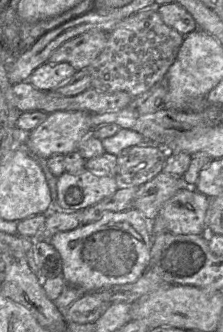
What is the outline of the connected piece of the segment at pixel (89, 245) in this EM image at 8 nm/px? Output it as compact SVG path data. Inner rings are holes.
M130 208L130 209L122 211L122 212L106 213L100 219L98 219L94 222L91 222L91 223L88 223L85 225L80 225L79 227L77 227L73 230L59 232L59 233L56 233L55 235L53 235L49 239L49 242L59 252L59 254L61 256L61 259L62 259L61 276L66 281L66 287L63 289L63 291L61 292L59 297L54 301L54 303L58 307L58 309L60 309L60 310L67 309L71 304L73 304L76 300L78 300L85 294L95 293L95 292L100 291L109 286L133 283L137 279L139 279L144 274L144 272L149 268L150 262L151 262L151 247L152 247L152 243L153 243L153 236L152 236L152 233L148 232L148 223L149 222L150 222L150 219L146 218L143 213L141 213L137 209ZM71 241L76 242L74 247L71 247L71 243L70 243Z

